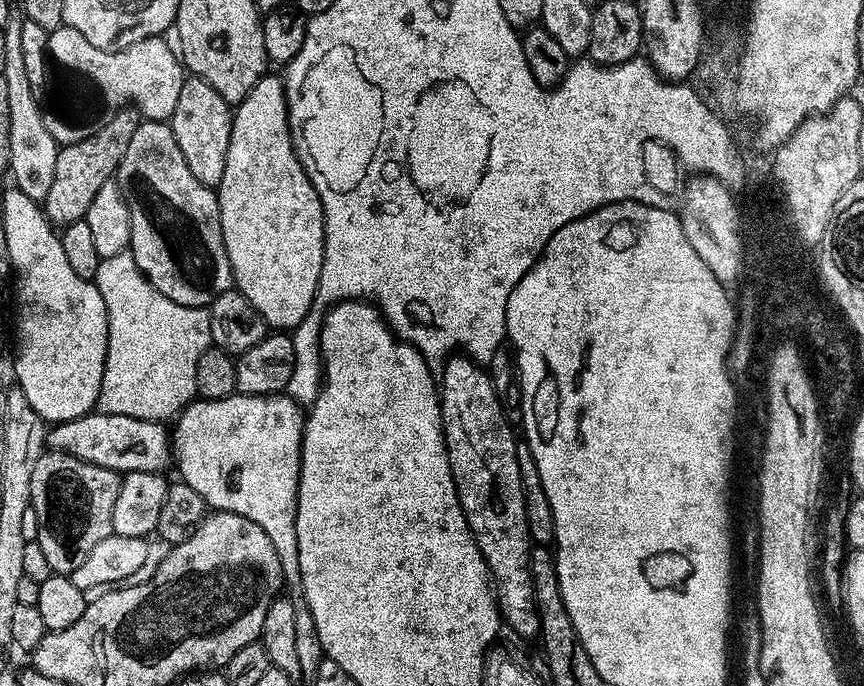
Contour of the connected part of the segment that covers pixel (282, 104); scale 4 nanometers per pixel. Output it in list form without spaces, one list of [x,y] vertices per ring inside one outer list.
[[[266,74],[258,82],[254,82],[254,90],[242,98],[240,104],[235,105],[232,113],[232,129],[230,130],[230,146],[226,150],[226,170],[222,174],[222,182],[216,192],[216,197],[220,203],[220,217],[222,218],[222,238],[226,246],[226,254],[230,258],[232,267],[232,278],[235,287],[246,297],[262,314],[262,318],[268,323],[269,329],[272,330],[291,330],[298,327],[302,318],[312,308],[312,303],[316,297],[316,287],[318,278],[322,274],[322,258],[324,257],[324,211],[322,202],[318,198],[318,190],[310,182],[306,170],[302,170],[302,162],[298,162],[296,151],[290,138],[290,126],[288,125],[288,103],[284,93],[284,82],[279,75],[272,76]]]

